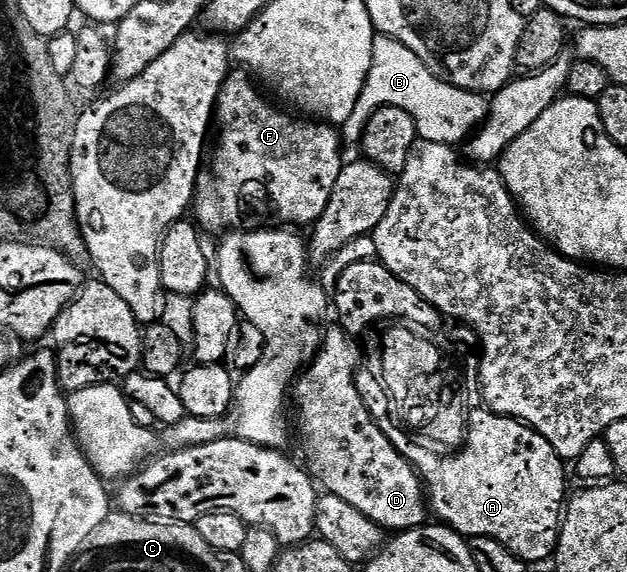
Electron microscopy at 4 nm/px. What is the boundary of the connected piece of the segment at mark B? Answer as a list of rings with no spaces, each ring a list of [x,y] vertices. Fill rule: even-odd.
[[[382,35],[374,39],[371,70],[363,94],[359,94],[359,102],[355,102],[355,114],[343,125],[344,139],[360,141],[371,114],[380,108],[407,110],[417,123],[418,137],[424,142],[457,146],[460,140],[468,141],[474,131],[469,125],[469,92],[441,80],[414,52],[407,50],[407,46]]]

